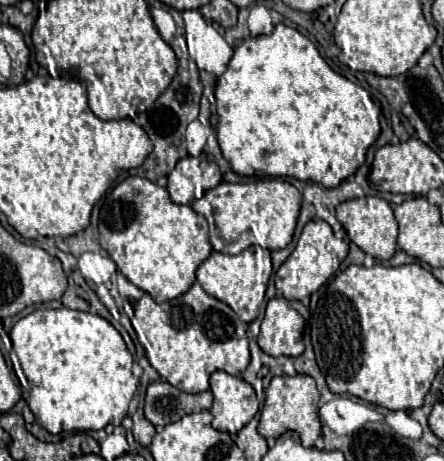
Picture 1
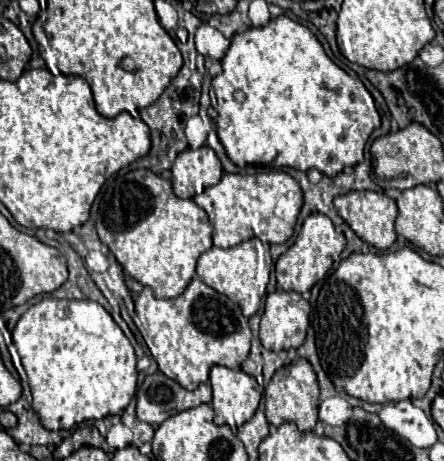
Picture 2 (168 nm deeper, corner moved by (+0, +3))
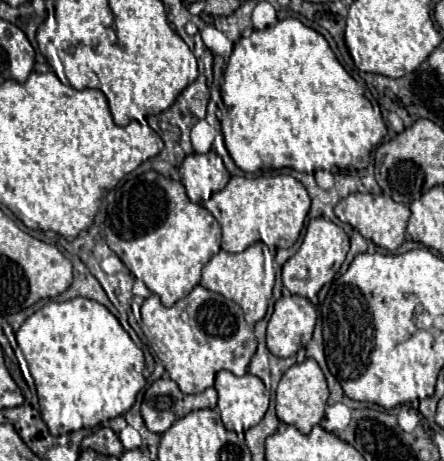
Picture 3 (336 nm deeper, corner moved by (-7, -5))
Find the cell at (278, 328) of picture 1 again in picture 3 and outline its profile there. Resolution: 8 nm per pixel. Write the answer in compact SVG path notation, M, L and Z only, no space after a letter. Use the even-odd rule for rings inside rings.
M286 294L276 300L274 314L268 322L266 342L274 356L296 356L300 346L304 348L314 332L316 308L308 298Z

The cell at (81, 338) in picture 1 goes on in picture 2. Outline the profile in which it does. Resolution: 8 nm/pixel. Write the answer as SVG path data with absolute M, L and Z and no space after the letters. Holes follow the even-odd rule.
M45 298L19 318L13 344L29 378L33 410L47 430L69 430L85 420L121 414L135 394L133 346L97 302Z

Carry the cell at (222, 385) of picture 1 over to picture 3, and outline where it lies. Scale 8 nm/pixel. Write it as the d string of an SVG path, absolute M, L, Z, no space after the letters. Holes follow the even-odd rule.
M220 370L214 388L218 390L218 412L224 426L242 422L242 428L248 430L264 418L270 398L258 376L244 374L238 378L228 370Z

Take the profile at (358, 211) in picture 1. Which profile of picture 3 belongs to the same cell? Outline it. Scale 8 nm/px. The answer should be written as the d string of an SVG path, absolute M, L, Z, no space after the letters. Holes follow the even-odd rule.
M354 192L350 196L346 196L344 200L340 200L338 204L338 214L344 222L348 222L352 228L356 228L364 238L372 240L376 246L380 248L386 248L386 250L396 250L402 242L404 242L404 236L406 236L406 224L408 224L408 218L410 218L410 210L400 204L400 202L394 202L392 198L388 196L382 196L382 194L362 194L362 192Z

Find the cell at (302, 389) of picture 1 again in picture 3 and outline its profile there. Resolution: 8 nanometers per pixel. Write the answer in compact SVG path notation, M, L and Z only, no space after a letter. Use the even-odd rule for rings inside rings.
M306 358L300 364L290 366L278 388L276 388L276 414L278 420L296 426L302 434L308 434L312 430L312 426L320 424L320 420L324 418L324 410L326 410L326 400L328 400L328 384L324 378L324 372L320 370L318 362L314 358Z

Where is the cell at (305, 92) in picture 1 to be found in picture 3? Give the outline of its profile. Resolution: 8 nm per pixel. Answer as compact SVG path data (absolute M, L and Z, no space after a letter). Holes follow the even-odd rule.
M296 18L278 20L274 26L268 26L264 30L252 30L252 34L248 38L240 38L236 42L230 58L228 58L228 64L226 64L226 70L224 70L224 84L222 84L220 92L224 106L226 106L224 116L220 120L222 132L224 132L224 142L226 142L226 148L228 148L230 156L234 158L236 166L242 172L258 172L262 168L294 168L298 172L308 172L308 174L312 174L316 170L328 170L332 174L346 172L348 168L360 170L360 168L368 166L372 150L386 136L386 124L382 120L379 104L371 92L368 91L364 94L364 88L342 68L342 64L336 60L336 54L332 52L332 48L328 46L328 42L322 34L318 34L316 30L304 26Z

